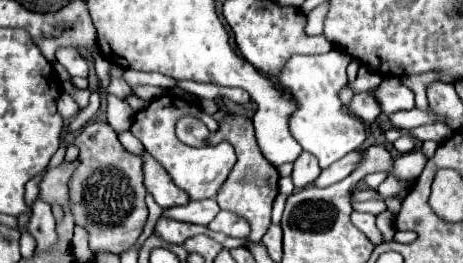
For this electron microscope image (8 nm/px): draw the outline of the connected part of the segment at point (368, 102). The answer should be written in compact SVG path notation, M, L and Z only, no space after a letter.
M373 90L355 94L347 108L349 108L353 114L357 114L357 118L361 118L361 120L365 120L365 122L375 122L377 116L381 114L381 106L379 106Z

